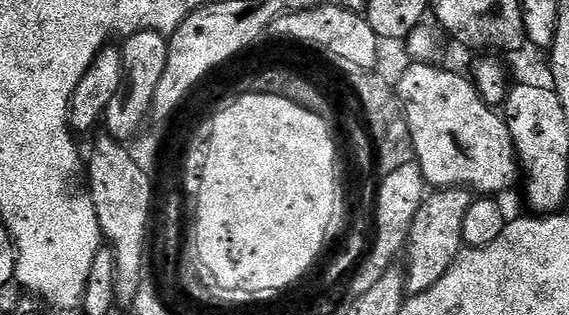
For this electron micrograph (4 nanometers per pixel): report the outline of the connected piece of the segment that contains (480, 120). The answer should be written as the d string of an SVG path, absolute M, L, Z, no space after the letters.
M412 61L401 79L394 84L396 97L408 118L415 162L420 164L425 184L433 188L462 187L488 197L499 196L499 191L508 191L518 183L518 160L512 148L508 124L491 106L484 103L471 78L463 79L442 68L440 65Z

